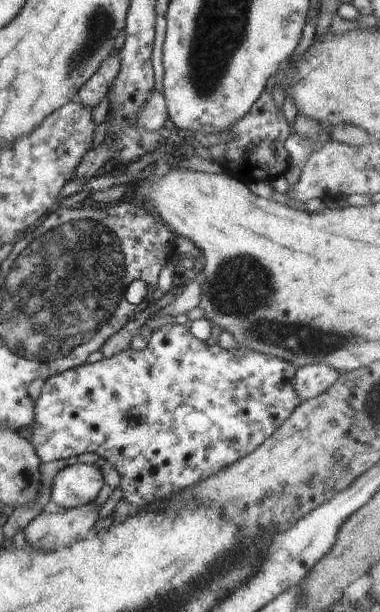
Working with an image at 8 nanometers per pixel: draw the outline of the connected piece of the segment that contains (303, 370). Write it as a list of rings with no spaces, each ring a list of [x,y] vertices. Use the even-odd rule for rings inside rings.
[[[306,365],[297,368],[292,381],[300,401],[308,401],[324,393],[338,379],[339,373],[328,365]]]

